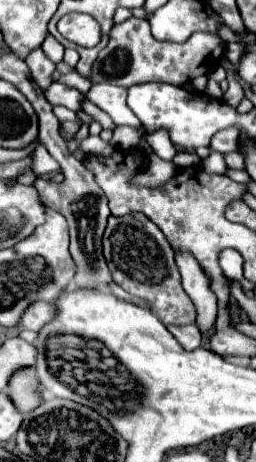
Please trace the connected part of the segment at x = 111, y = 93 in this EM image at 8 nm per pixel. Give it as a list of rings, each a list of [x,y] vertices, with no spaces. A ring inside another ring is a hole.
[[[100,82],[100,84],[94,84],[90,88],[90,92],[86,94],[86,98],[96,104],[100,110],[104,110],[112,120],[114,124],[126,124],[126,126],[140,126],[140,120],[136,118],[136,114],[128,108],[126,104],[126,88],[122,86],[112,86],[112,84],[106,84],[106,82]]]

